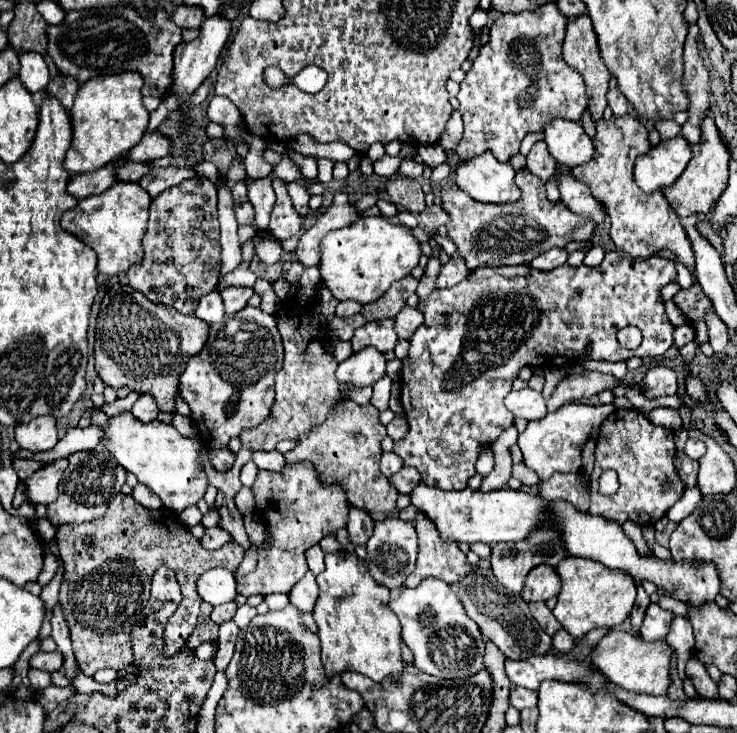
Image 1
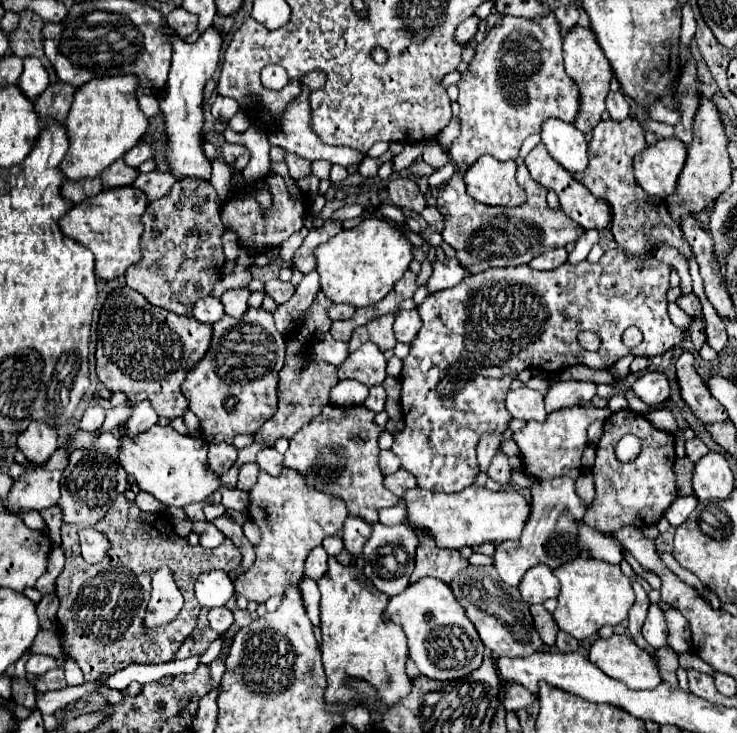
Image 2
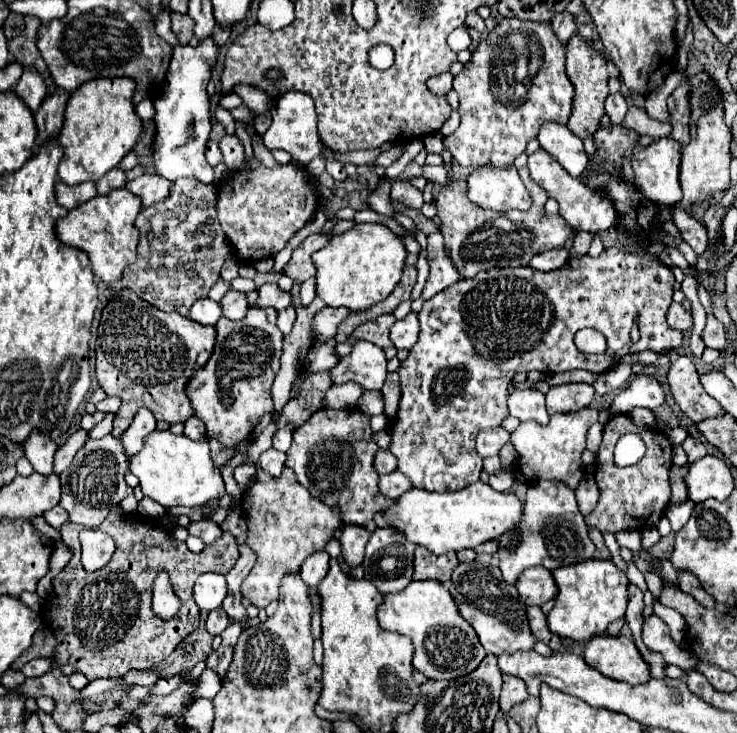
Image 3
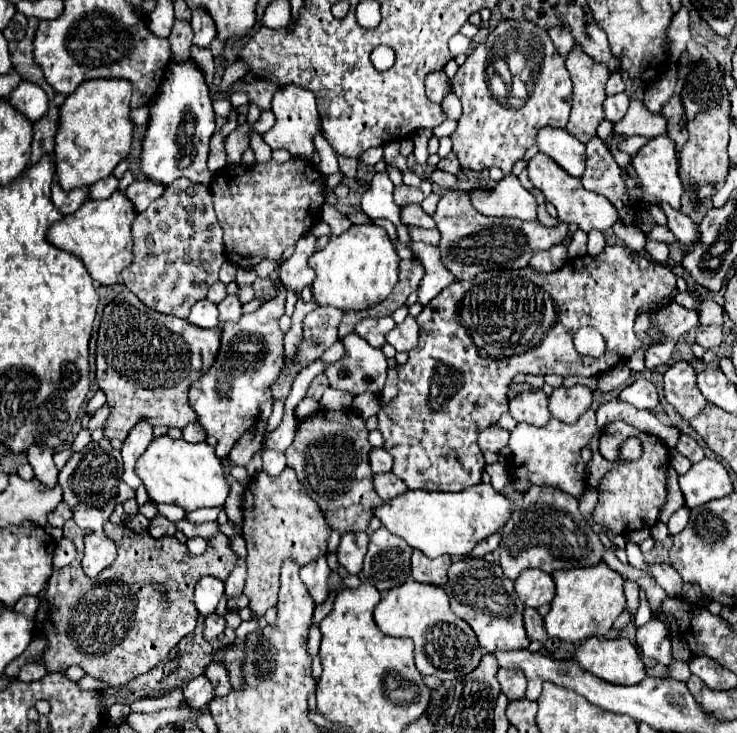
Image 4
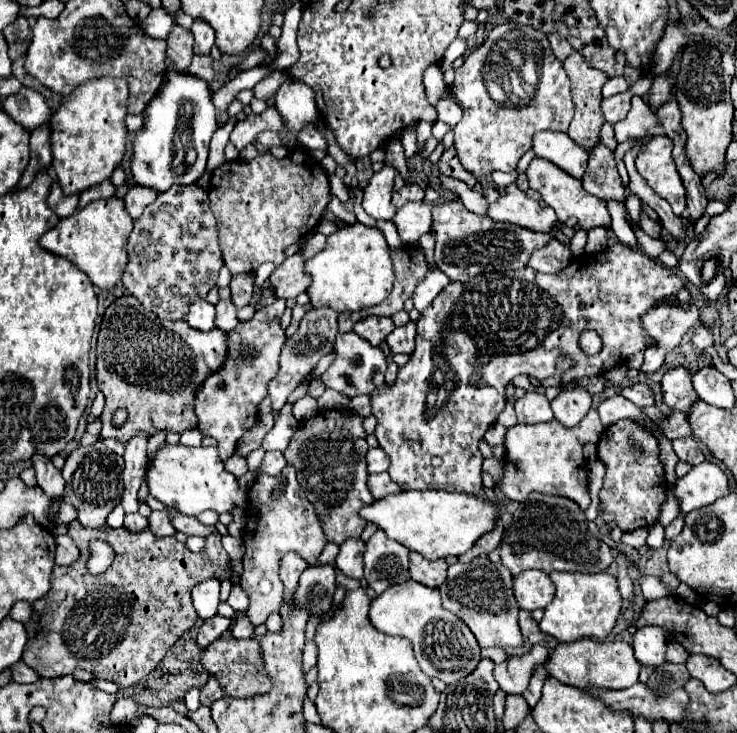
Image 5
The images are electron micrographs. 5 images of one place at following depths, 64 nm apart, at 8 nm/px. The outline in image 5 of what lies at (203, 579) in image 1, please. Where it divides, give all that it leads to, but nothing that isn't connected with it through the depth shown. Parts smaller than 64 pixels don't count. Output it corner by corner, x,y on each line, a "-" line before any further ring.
208,578
194,586
192,590
192,602
200,618
210,618
216,614
216,608
220,604
220,580

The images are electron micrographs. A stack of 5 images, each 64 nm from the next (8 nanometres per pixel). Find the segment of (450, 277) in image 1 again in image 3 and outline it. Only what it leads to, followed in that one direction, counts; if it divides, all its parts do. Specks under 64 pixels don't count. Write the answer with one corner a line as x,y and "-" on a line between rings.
438,230
428,235
427,242
426,256
430,264
430,276
422,290
424,300
432,298
434,294
442,292
444,288
456,284
462,278
452,260
444,254
444,239
441,232

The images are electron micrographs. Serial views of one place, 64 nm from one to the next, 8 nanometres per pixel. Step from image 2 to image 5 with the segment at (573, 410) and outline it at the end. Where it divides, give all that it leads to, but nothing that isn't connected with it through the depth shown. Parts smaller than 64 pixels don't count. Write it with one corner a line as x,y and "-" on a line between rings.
590,410
582,422
574,428
564,428
558,420
550,420
544,424
516,424
506,434
506,460
504,464
504,478
500,480
498,488
510,500
526,500
528,492
544,492
544,494
558,494
574,500
582,510
590,504
588,494
588,478
584,468
582,446
586,442
598,442
604,426
600,424
598,412

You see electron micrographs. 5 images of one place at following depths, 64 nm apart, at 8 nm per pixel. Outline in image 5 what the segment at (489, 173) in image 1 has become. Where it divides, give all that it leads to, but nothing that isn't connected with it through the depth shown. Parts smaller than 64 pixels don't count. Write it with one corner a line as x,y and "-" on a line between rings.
508,184
504,194
494,204
488,204
486,214
496,222
512,222
540,232
550,232
556,222
552,208
540,208
538,200
528,198
516,184

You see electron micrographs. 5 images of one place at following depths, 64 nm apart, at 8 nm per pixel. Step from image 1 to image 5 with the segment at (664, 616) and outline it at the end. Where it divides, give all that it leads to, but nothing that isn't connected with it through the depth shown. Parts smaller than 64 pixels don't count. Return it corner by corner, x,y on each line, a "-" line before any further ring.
644,626
634,634
634,656
642,666
660,666
666,662
666,636
660,626

